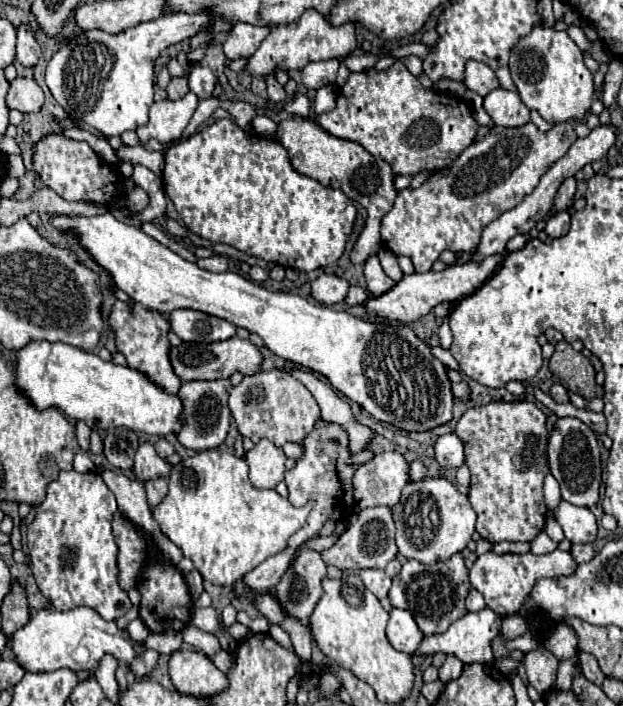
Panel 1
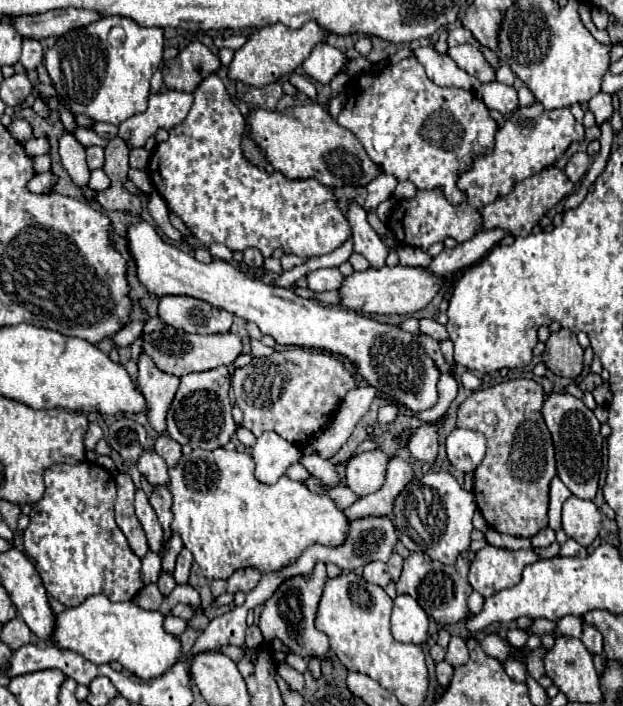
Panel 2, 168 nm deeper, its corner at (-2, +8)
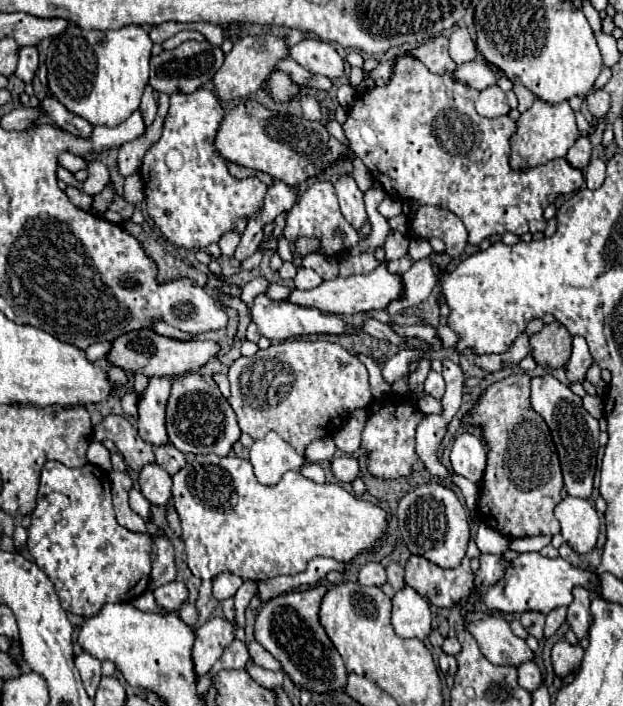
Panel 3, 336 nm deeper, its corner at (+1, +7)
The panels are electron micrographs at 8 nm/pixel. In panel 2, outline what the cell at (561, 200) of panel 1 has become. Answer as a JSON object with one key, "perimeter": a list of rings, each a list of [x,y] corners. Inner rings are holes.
{"perimeter":[[[586,150],[574,152],[574,154],[570,156],[570,160],[568,160],[568,164],[564,166],[564,172],[566,172],[566,176],[568,176],[572,182],[578,182],[578,180],[586,174],[590,162],[592,162],[592,158],[590,158],[590,154],[588,154]]]}

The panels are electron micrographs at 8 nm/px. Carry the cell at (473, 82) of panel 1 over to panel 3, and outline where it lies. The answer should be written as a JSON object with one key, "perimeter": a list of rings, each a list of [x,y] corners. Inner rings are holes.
{"perimeter":[[[455,27],[455,31],[449,37],[449,55],[457,65],[475,61],[479,57],[477,45],[469,37],[467,27]]]}

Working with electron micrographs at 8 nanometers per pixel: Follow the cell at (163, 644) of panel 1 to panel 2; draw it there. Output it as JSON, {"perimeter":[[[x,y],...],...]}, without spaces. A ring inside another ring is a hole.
{"perimeter":[[[166,616],[166,620],[164,620],[164,626],[166,626],[166,630],[170,632],[170,634],[174,634],[174,636],[180,636],[184,630],[186,630],[186,626],[188,626],[188,622],[186,620],[182,620],[182,618],[176,618],[176,616]]]}

